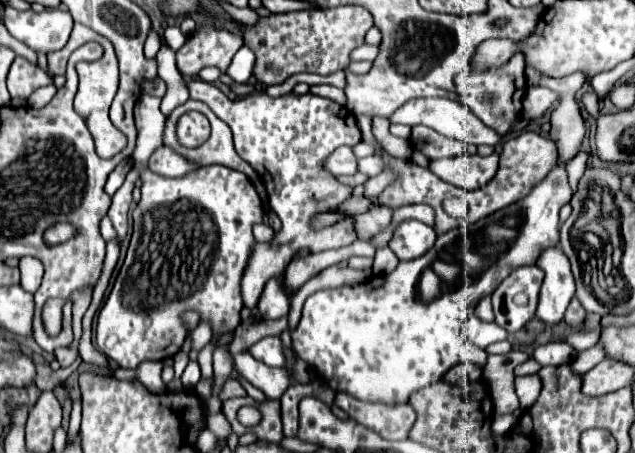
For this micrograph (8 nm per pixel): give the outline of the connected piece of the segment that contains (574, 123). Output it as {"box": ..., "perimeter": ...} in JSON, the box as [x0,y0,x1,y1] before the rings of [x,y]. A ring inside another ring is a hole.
{"box":[298,72,586,402],"perimeter":[[[576,72],[564,78],[556,80],[556,90],[560,94],[560,106],[552,112],[552,130],[550,138],[558,144],[560,160],[558,166],[548,174],[544,182],[534,186],[534,192],[530,192],[524,200],[518,200],[486,218],[480,220],[480,232],[474,228],[454,228],[442,236],[438,236],[436,244],[420,258],[400,262],[398,268],[392,274],[372,276],[364,284],[358,286],[340,286],[340,288],[328,288],[318,290],[310,294],[304,302],[300,322],[298,324],[298,356],[306,360],[314,370],[318,370],[320,378],[334,390],[334,392],[348,392],[354,398],[370,400],[370,402],[408,402],[408,396],[430,384],[438,382],[452,366],[458,362],[486,362],[486,352],[462,336],[462,326],[466,318],[470,316],[470,310],[478,304],[480,298],[492,294],[496,286],[510,274],[512,270],[528,264],[536,264],[542,250],[552,248],[558,244],[558,212],[560,208],[570,200],[572,192],[568,186],[564,162],[572,158],[582,148],[582,138],[586,132],[586,124],[580,116],[580,110],[574,102],[574,92],[586,84],[584,74]],[[436,260],[462,264],[464,274],[462,282],[442,282],[442,290],[438,296],[426,300],[420,294],[420,278],[430,264]]]}

